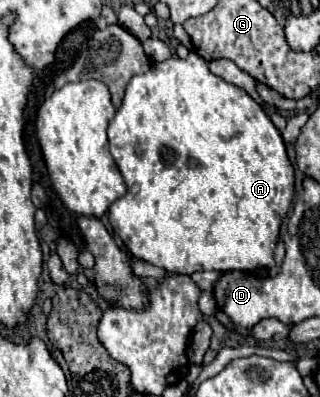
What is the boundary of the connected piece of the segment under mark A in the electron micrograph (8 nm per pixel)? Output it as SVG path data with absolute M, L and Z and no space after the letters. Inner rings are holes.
M189 52L189 56L185 60L173 56L171 60L155 62L149 68L149 72L133 76L133 80L127 84L121 108L117 110L115 118L109 122L109 144L111 144L111 154L119 166L119 172L125 178L127 196L121 200L115 200L109 206L107 215L113 232L121 240L125 238L123 242L137 258L141 258L149 264L155 264L159 268L165 268L167 272L187 274L187 276L201 272L201 270L251 272L255 268L275 266L273 250L275 250L275 244L279 238L281 220L287 216L291 202L293 202L293 166L287 158L285 142L283 142L279 130L269 120L269 116L263 112L263 108L243 88L225 82L221 76L211 74L207 62L201 56L197 56L195 52Z

